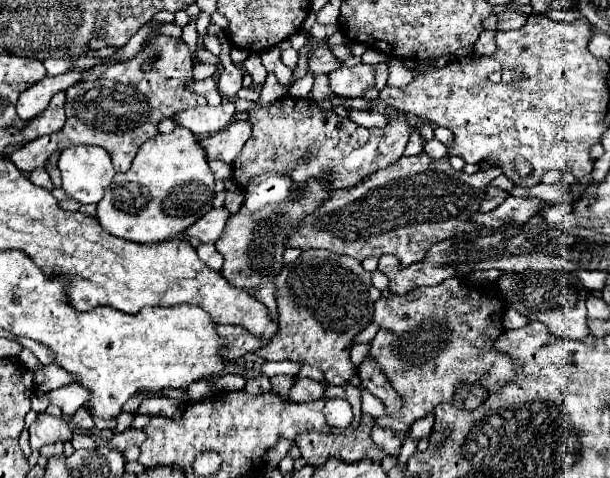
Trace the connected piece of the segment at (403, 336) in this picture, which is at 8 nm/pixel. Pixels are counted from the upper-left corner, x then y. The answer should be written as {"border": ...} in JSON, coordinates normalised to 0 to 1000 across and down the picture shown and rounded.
{"border":[[[752,579],[730,584],[726,592],[710,600],[684,600],[667,617],[644,613],[634,626],[625,621],[615,634],[615,651],[608,659],[608,676],[618,680],[621,692],[608,713],[605,738],[621,755],[638,801],[661,831],[657,860],[651,860],[651,868],[631,872],[631,893],[641,893],[648,902],[654,897],[654,906],[664,906],[677,889],[677,881],[707,864],[710,851],[720,843],[743,843],[749,851],[759,851],[759,835],[769,822],[769,814],[756,810],[759,801],[775,805],[779,797],[789,797],[798,818],[815,818],[828,801],[841,797],[841,751],[808,730],[808,718],[825,697],[825,655],[825,617],[815,596],[775,600],[769,588]]]}

